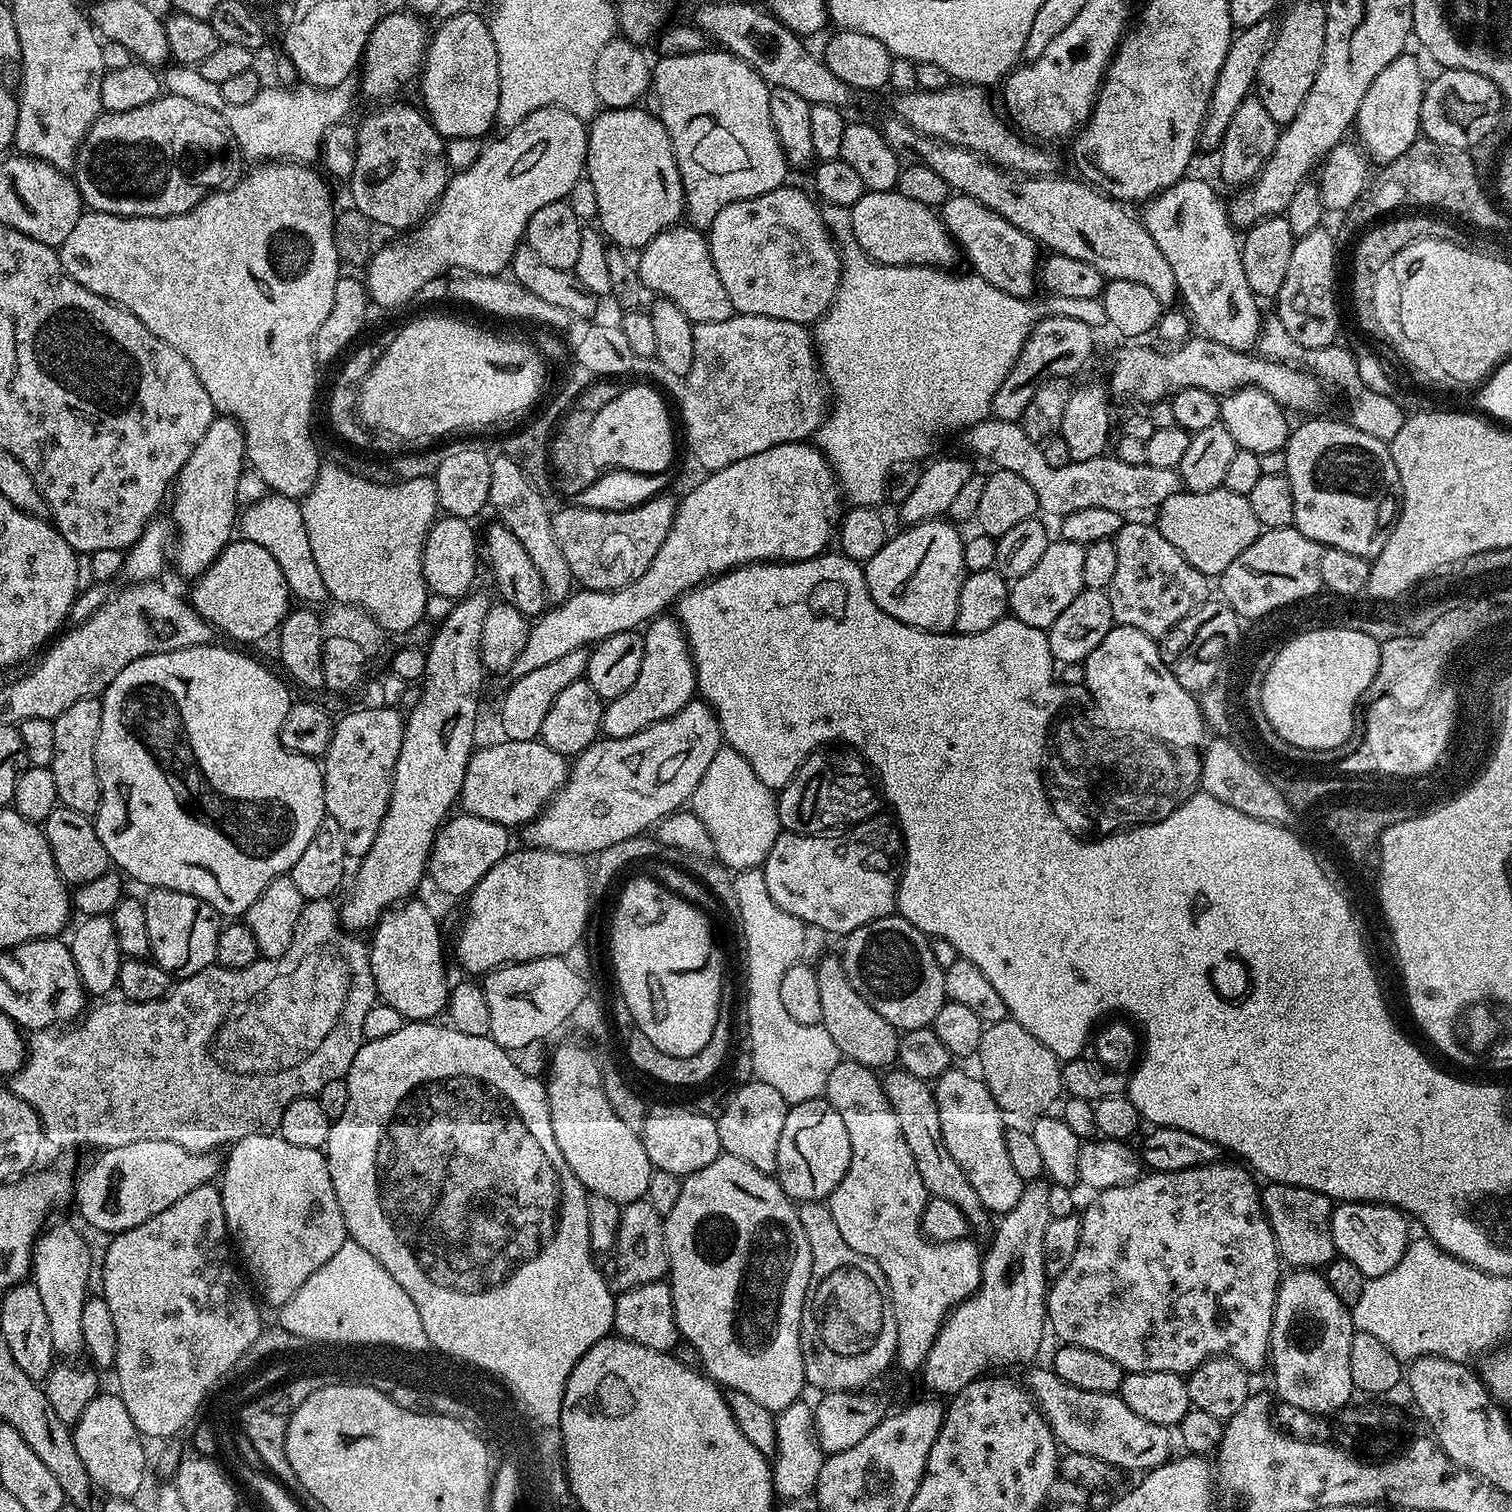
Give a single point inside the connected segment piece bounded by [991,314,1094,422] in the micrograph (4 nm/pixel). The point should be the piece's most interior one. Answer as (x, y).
(1054, 338)

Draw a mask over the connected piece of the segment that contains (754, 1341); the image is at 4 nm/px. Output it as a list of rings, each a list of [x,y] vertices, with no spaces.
[[[722,1154],[710,1162],[710,1166],[702,1166],[694,1174],[683,1177],[684,1185],[682,1194],[678,1198],[674,1210],[664,1217],[664,1237],[668,1247],[668,1276],[672,1285],[672,1297],[674,1298],[674,1314],[680,1327],[680,1335],[685,1341],[696,1347],[700,1355],[703,1371],[711,1379],[725,1389],[742,1394],[750,1394],[761,1406],[766,1406],[774,1414],[786,1410],[791,1404],[797,1403],[806,1389],[804,1379],[804,1363],[802,1362],[802,1350],[800,1349],[800,1319],[804,1309],[804,1296],[808,1293],[810,1282],[810,1242],[806,1242],[804,1227],[800,1221],[797,1205],[789,1200],[788,1195],[782,1190],[779,1180],[775,1175],[754,1170],[750,1162],[742,1162],[742,1158]]]

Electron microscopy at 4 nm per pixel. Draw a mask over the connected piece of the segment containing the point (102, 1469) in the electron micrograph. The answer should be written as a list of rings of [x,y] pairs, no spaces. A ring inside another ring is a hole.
[[[97,1394],[82,1410],[71,1429],[74,1447],[89,1478],[97,1489],[118,1500],[132,1500],[144,1484],[144,1471],[148,1468],[148,1456],[144,1453],[145,1441],[134,1426],[134,1418],[126,1410],[119,1395]]]

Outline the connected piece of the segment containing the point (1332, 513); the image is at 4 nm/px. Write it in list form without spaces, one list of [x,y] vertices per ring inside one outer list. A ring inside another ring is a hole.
[[[1308,418],[1305,424],[1300,424],[1291,429],[1288,437],[1288,447],[1284,449],[1286,454],[1286,475],[1290,486],[1294,490],[1294,526],[1302,534],[1306,534],[1306,538],[1310,538],[1314,542],[1318,542],[1324,548],[1337,548],[1338,550],[1346,550],[1346,554],[1358,554],[1366,561],[1375,560],[1378,554],[1382,554],[1382,546],[1386,546],[1386,538],[1390,538],[1390,534],[1394,530],[1397,520],[1400,518],[1400,509],[1402,507],[1402,493],[1400,490],[1400,475],[1394,466],[1394,458],[1392,457],[1392,449],[1385,441],[1378,438],[1370,438],[1370,434],[1362,434],[1362,430],[1358,430],[1350,422],[1340,420],[1312,420],[1316,418]]]

